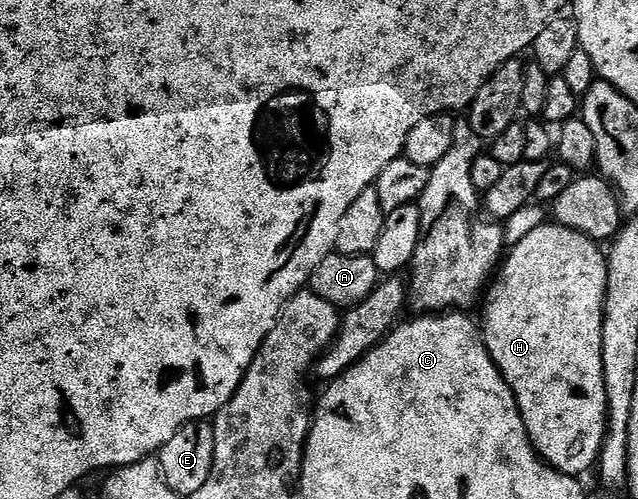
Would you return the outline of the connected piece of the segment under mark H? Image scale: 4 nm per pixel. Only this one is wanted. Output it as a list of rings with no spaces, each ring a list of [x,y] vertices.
[[[548,224],[535,226],[514,249],[512,246],[508,250],[484,298],[483,336],[495,367],[499,367],[515,395],[537,454],[551,468],[568,477],[580,478],[581,473],[596,466],[605,442],[605,429],[609,426],[607,387],[603,379],[606,254],[602,246],[587,235],[571,227]]]

